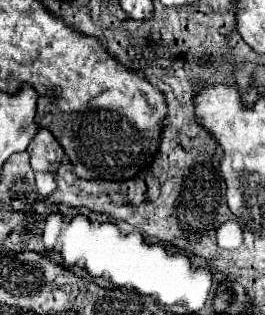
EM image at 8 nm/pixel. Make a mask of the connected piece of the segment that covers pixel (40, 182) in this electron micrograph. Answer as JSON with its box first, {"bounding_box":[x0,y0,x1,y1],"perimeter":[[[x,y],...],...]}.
{"bounding_box":[36,173,56,199],"perimeter":[[[36,173],[36,185],[38,185],[38,193],[48,199],[54,191],[56,191],[56,181],[54,181],[54,175],[52,173]]]}

